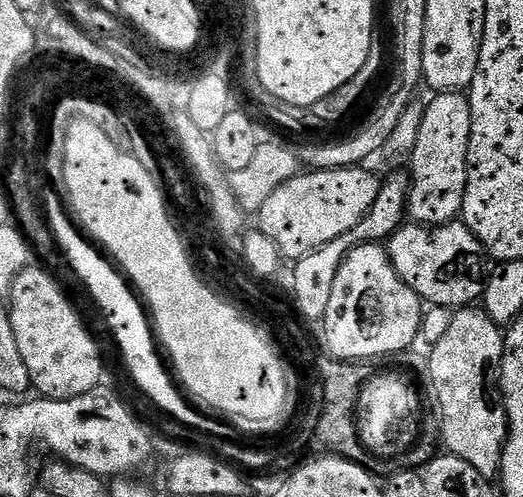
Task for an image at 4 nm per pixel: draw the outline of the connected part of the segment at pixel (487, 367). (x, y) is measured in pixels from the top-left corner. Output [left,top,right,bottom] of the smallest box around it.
[426,309,507,480]

